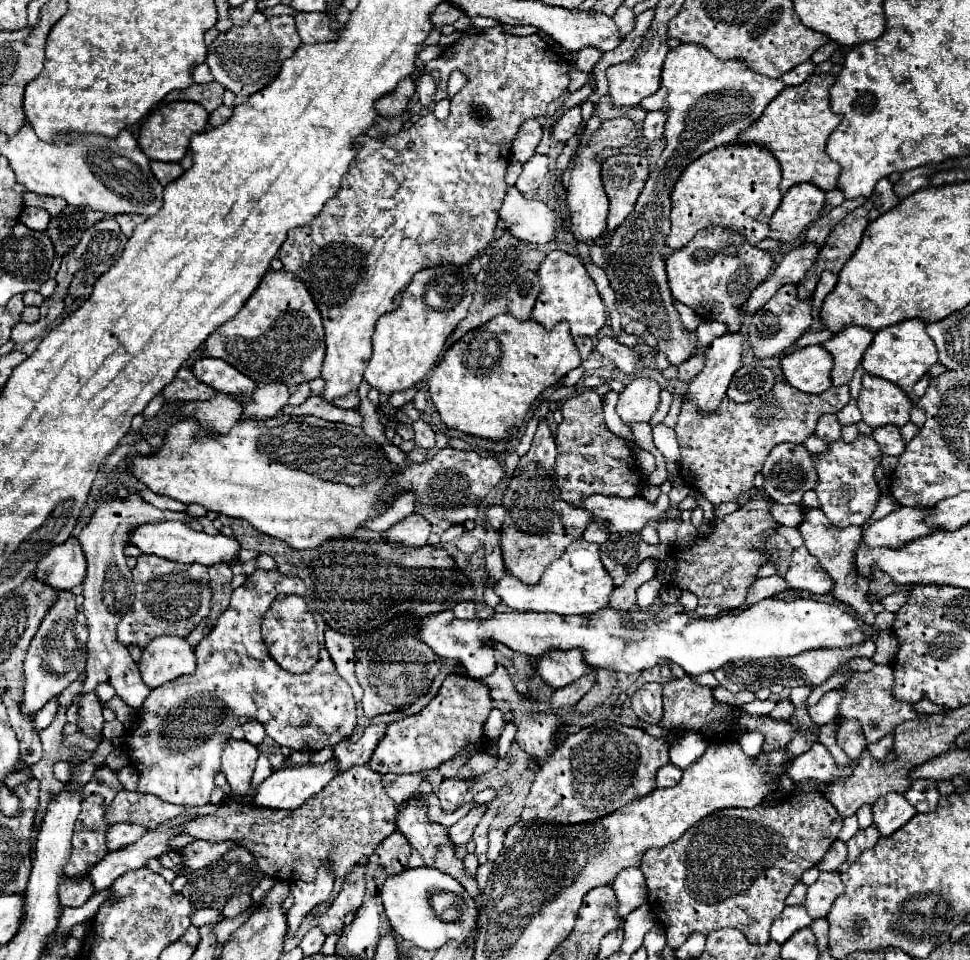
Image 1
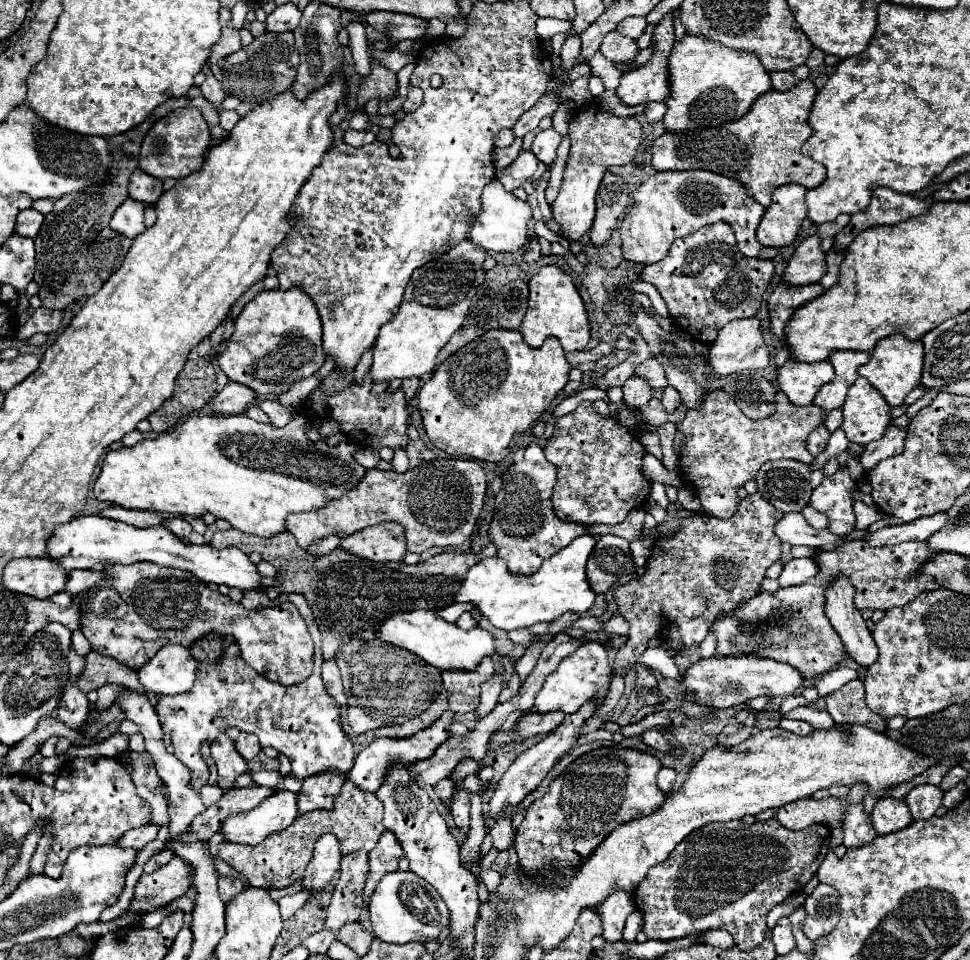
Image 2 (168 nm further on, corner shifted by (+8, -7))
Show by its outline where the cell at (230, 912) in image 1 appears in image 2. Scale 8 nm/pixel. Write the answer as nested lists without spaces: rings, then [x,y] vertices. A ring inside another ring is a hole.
[[[221,875],[219,877],[219,893],[221,893],[221,899],[223,903],[229,903],[231,897],[235,897],[237,893],[241,893],[245,889],[243,881],[241,879],[235,879],[235,877],[225,877]]]

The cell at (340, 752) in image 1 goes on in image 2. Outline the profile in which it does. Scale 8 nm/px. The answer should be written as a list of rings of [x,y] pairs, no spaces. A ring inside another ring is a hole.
[[[329,771],[323,775],[313,775],[303,781],[301,791],[297,793],[297,809],[299,815],[315,811],[315,809],[331,809],[333,797],[339,793],[343,781],[347,777],[337,771]]]

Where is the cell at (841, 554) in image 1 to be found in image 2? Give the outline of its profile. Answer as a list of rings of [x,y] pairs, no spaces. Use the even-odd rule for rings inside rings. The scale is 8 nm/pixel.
[[[837,577],[827,589],[825,613],[843,641],[847,655],[861,667],[869,669],[877,657],[879,649],[865,625],[865,619],[853,605],[853,585],[845,577]]]

